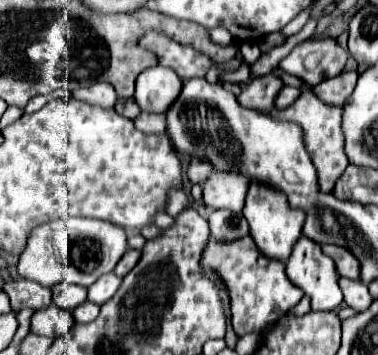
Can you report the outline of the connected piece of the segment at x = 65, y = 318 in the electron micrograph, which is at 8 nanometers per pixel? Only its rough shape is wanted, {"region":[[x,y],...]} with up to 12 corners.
{"region":[[50,304],[32,316],[30,330],[58,338],[74,326],[74,316]]}

